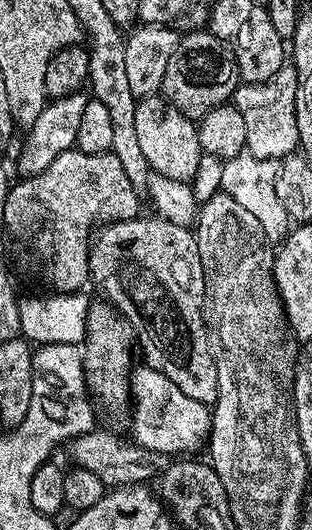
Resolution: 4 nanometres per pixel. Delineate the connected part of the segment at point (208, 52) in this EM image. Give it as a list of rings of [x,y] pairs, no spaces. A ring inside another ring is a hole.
[[[202,29],[179,38],[176,50],[168,61],[168,69],[164,72],[161,94],[172,105],[176,105],[180,113],[200,121],[212,109],[229,104],[239,85],[238,66],[230,44],[216,38],[209,29]]]

